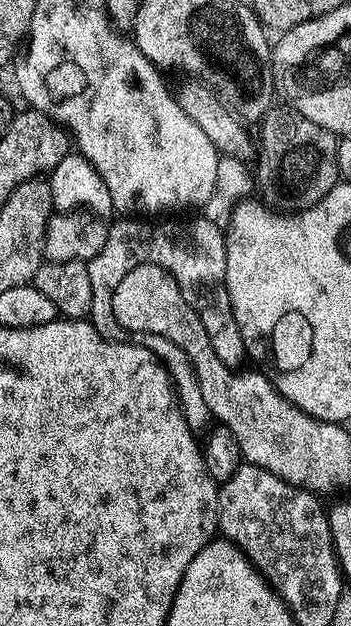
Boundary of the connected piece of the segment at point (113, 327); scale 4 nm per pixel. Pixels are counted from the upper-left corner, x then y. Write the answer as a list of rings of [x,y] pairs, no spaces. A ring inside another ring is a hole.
[[[199,216],[199,218],[193,219],[192,222],[119,221],[123,222],[112,221],[107,226],[107,239],[103,247],[87,263],[89,285],[93,288],[93,304],[91,305],[89,321],[95,327],[95,331],[102,338],[115,340],[120,337],[119,325],[111,311],[111,290],[109,287],[116,282],[120,282],[125,276],[125,272],[129,272],[134,266],[138,266],[140,262],[151,262],[155,266],[161,267],[166,274],[171,274],[175,277],[175,283],[177,288],[181,288],[181,296],[185,300],[185,304],[192,306],[199,314],[201,324],[205,324],[205,332],[209,336],[209,344],[213,348],[217,360],[221,360],[221,364],[232,368],[242,367],[239,365],[245,362],[247,349],[245,348],[245,340],[241,340],[241,328],[237,324],[237,316],[233,316],[233,306],[227,291],[227,281],[225,280],[227,242],[220,223],[210,222],[205,216]]]

